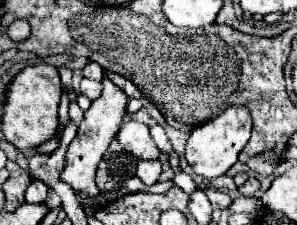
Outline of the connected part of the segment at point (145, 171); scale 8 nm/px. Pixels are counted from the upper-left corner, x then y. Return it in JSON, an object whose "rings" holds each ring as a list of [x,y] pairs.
{"rings":[[[153,160],[153,162],[139,162],[137,164],[137,176],[143,180],[143,184],[151,186],[159,180],[161,174],[161,162]]]}

